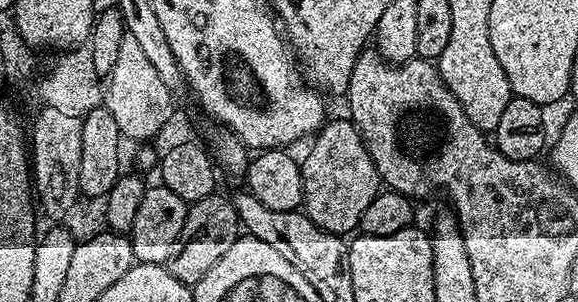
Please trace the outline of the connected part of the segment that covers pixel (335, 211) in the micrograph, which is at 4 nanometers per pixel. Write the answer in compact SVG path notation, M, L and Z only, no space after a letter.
M350 119L328 120L323 128L314 134L311 143L311 150L308 151L307 158L302 158L301 161L303 171L302 208L311 221L320 225L327 233L347 235L350 229L352 231L358 230L361 215L365 215L365 207L369 207L369 203L373 203L373 199L381 191L377 167L373 167L373 159L361 139L359 129Z

